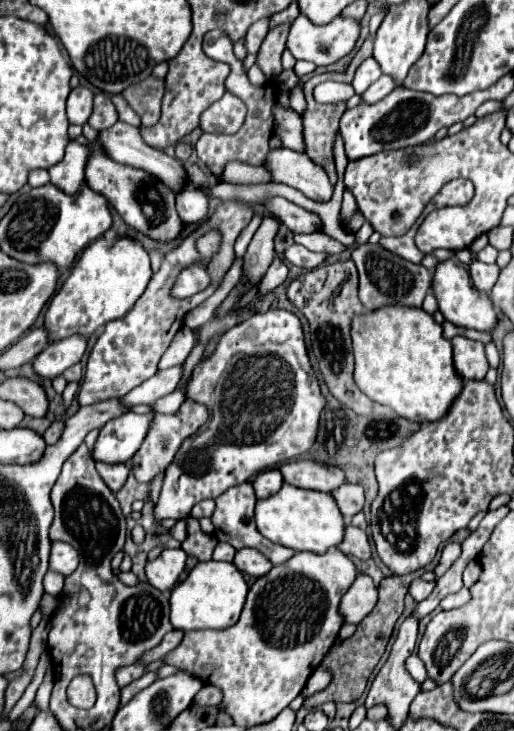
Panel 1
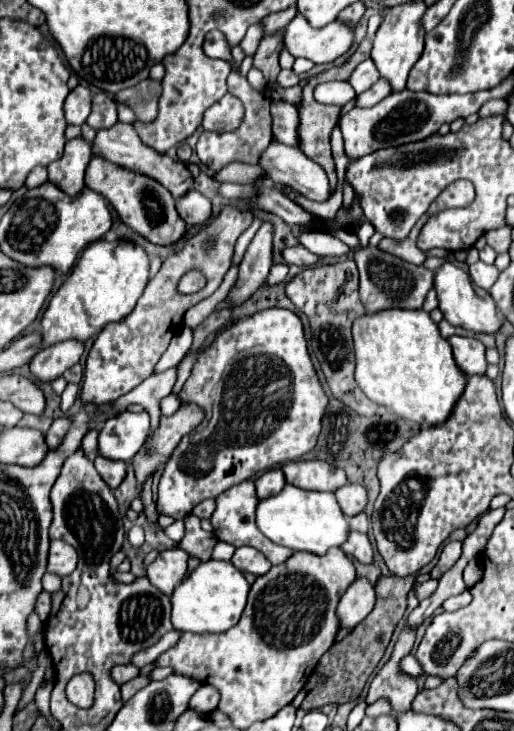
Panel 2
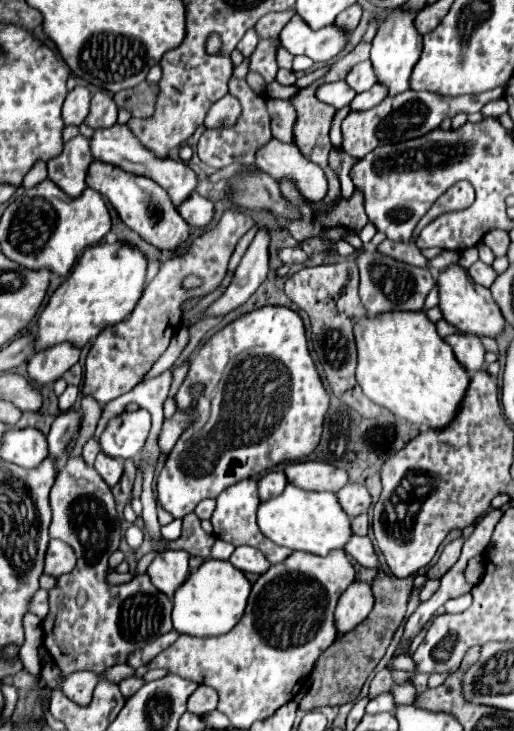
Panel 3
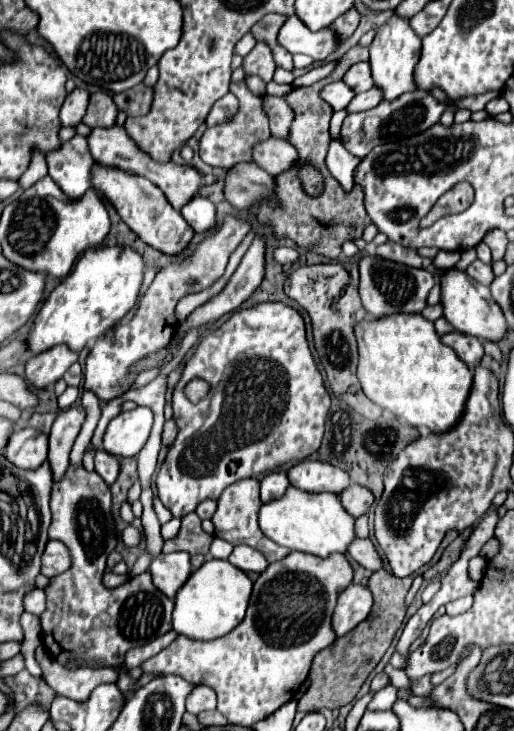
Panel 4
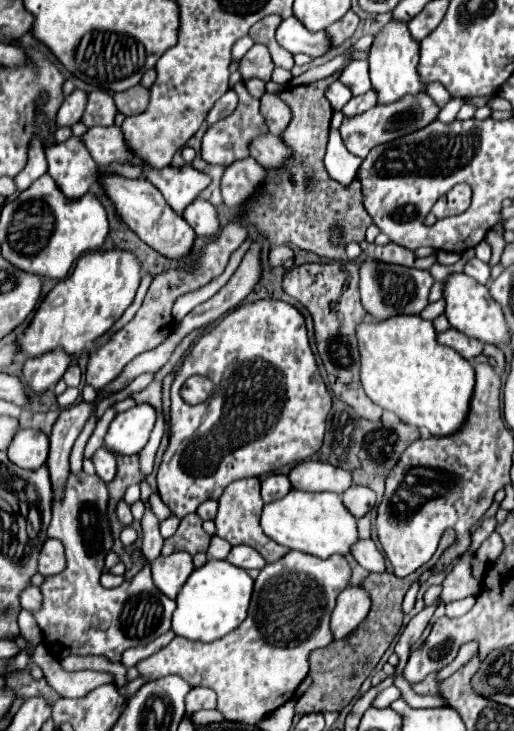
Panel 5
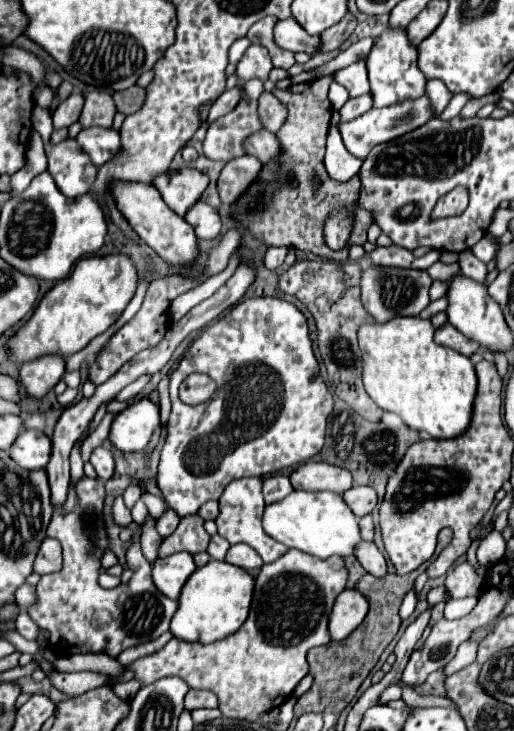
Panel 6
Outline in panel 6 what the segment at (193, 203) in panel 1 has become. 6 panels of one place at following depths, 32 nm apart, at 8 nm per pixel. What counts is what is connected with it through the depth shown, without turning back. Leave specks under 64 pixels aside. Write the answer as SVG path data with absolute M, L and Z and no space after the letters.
M198 200L194 206L190 206L184 220L194 228L198 238L212 240L212 238L218 238L222 232L222 222L218 212L204 200Z

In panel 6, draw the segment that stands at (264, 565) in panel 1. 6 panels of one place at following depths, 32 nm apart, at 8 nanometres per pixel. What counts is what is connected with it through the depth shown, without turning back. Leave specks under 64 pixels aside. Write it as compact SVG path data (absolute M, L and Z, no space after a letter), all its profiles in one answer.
M236 544L236 546L230 546L228 554L226 554L226 562L228 564L234 564L234 566L240 566L244 570L252 570L252 568L262 568L262 558L260 554L246 546L246 544Z

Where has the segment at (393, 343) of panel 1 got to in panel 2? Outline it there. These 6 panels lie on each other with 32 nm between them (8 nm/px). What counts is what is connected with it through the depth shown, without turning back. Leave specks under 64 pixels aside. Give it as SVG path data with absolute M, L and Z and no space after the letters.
M388 308L376 314L364 314L354 320L352 338L356 352L356 384L372 402L388 406L400 418L420 426L434 426L450 416L456 400L460 398L460 392L464 392L466 376L460 372L460 368L456 368L448 340L440 336L440 328L428 312Z

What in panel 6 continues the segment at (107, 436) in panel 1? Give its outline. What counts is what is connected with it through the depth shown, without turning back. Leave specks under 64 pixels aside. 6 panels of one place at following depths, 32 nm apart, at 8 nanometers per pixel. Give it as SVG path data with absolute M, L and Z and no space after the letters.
M140 400L116 414L108 442L120 452L142 452L160 422L160 408L150 400Z

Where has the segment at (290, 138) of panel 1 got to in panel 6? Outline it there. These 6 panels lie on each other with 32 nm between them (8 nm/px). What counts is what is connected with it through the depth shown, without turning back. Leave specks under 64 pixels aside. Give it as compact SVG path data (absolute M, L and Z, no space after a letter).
M264 92L260 96L258 112L260 112L260 120L262 120L264 128L270 130L272 134L276 134L282 128L282 124L286 122L286 118L288 118L286 106L276 96L272 96L270 92Z

